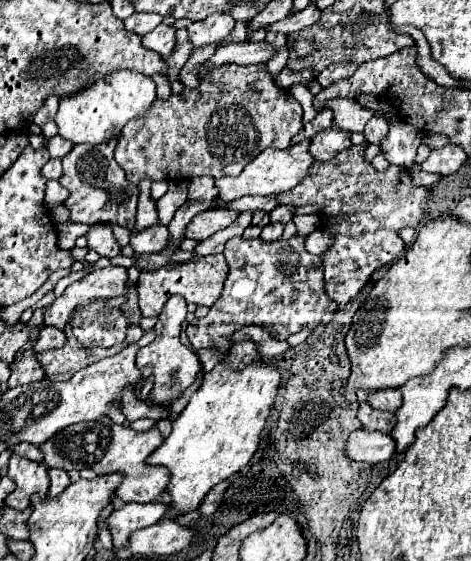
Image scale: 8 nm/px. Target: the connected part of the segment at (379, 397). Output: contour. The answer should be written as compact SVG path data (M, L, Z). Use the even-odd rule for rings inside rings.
M389 388L389 390L377 390L373 394L367 396L367 402L377 408L377 410L389 410L395 412L401 406L401 392L397 388Z

